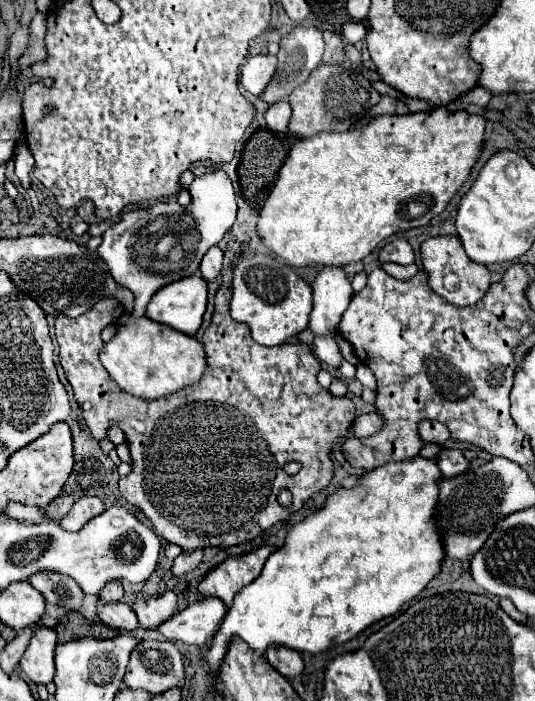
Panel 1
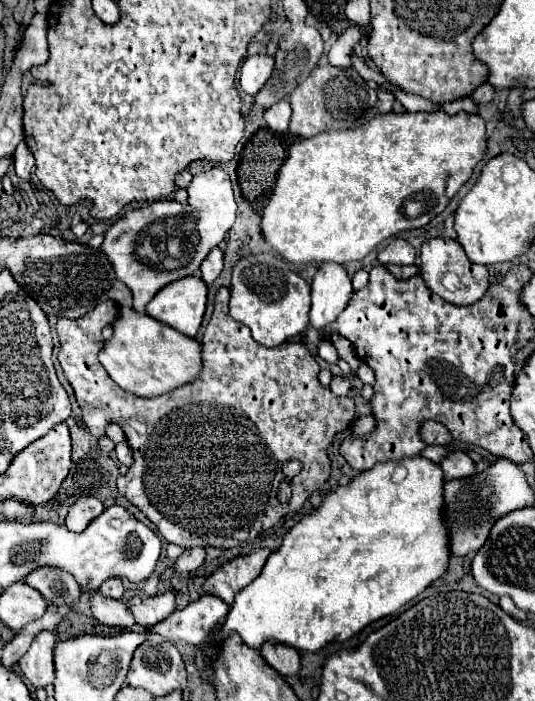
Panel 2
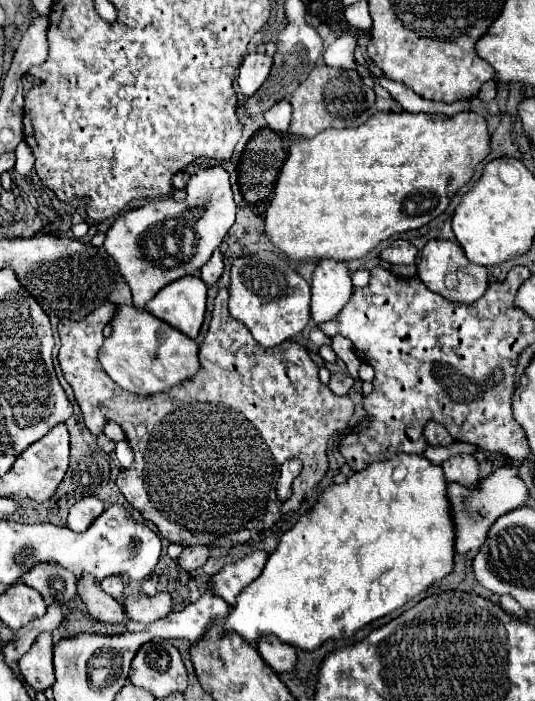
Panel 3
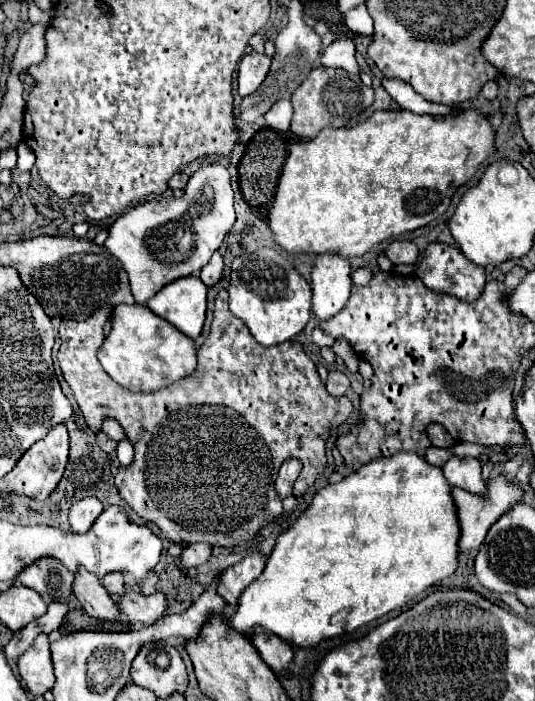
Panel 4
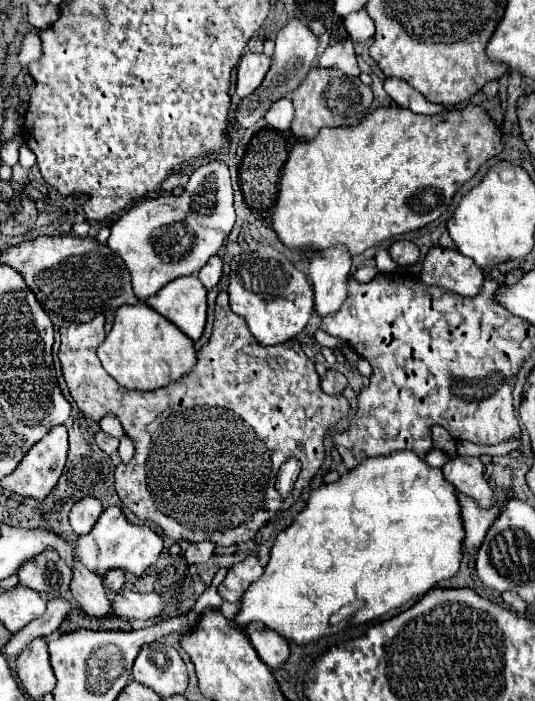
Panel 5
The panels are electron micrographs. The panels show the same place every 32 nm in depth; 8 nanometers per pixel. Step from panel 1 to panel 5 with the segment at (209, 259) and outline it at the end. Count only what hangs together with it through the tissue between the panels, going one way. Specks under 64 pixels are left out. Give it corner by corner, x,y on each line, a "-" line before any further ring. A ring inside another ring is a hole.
216,254
216,256
212,256
212,258
208,260
208,264
200,270
198,278
202,280
202,284
204,284
208,290
212,290
212,288
220,282
220,276
222,276
222,258

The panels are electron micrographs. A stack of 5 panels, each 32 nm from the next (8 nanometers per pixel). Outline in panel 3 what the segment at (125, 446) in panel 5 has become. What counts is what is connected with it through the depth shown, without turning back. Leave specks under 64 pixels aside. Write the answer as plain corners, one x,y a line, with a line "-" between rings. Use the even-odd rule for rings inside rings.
127,440
116,444
115,454
122,467
129,468
132,465
134,453

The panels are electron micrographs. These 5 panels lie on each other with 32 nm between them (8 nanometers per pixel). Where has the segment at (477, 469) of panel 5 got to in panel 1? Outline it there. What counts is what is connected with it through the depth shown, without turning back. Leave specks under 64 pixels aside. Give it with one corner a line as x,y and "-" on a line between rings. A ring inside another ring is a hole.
442,448
440,454
436,456
436,464
438,464
442,476
446,476
446,478
466,472
470,468
470,462
462,456
462,452
452,450
452,448

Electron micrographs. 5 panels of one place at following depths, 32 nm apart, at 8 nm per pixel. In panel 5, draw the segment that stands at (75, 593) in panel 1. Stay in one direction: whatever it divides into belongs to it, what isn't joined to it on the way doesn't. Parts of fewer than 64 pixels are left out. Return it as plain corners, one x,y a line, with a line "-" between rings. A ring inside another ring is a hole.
44,552
36,556
36,560
30,560
30,564
24,564
18,578
22,586
48,594
48,600
52,600
70,590
72,570
64,564
64,560
60,560
60,556
56,556
56,552

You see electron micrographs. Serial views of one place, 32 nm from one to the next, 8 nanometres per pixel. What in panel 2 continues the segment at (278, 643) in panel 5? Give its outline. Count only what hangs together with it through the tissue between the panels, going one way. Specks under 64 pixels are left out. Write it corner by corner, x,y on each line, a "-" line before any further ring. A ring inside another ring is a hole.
264,644
262,656
282,676
300,672
302,662
300,662
300,654
294,648
288,648
284,644

